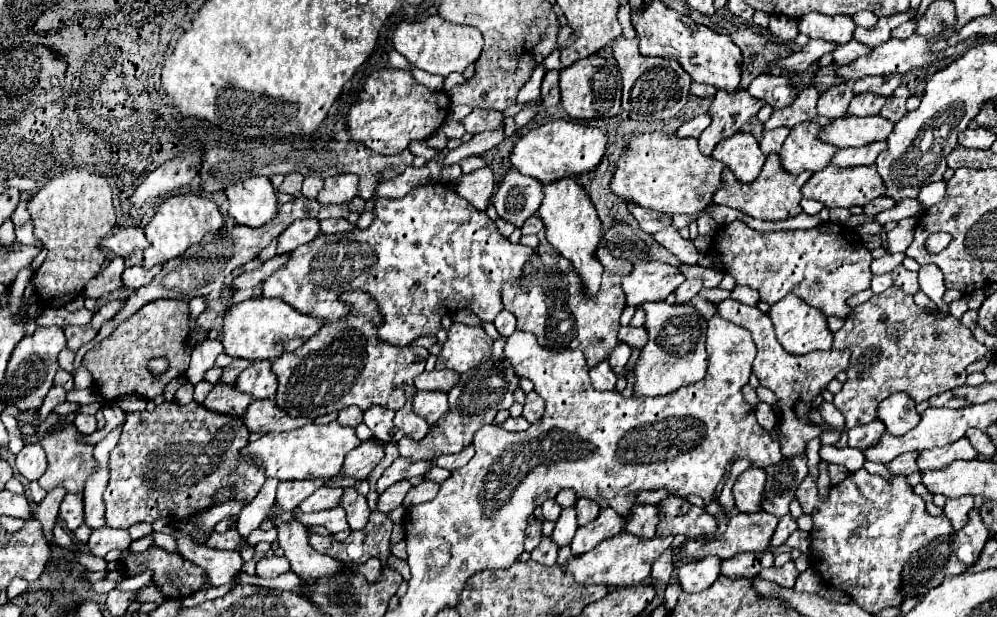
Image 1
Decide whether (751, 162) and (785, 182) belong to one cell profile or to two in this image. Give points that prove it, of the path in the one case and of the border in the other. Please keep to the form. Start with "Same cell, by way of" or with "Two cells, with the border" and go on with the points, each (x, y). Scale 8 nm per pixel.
Two cells, with the border (725, 167), (729, 167), (729, 170), (732, 170), (733, 174), (742, 183), (751, 183), (762, 172), (767, 156)

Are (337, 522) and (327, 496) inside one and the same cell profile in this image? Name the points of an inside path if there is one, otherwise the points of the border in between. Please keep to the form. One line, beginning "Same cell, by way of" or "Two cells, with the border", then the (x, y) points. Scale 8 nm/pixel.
Two cells, with the border (298, 509), (306, 513), (311, 513), (325, 511), (326, 509), (335, 509), (336, 507), (340, 506)

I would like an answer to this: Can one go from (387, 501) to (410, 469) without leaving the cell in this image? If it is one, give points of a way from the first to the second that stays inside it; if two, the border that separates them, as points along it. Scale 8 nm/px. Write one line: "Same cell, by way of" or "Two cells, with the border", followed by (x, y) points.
Two cells, with the border (380, 494), (384, 493), (384, 491), (386, 491), (388, 487), (391, 487), (392, 485), (399, 483), (400, 481), (409, 480)

